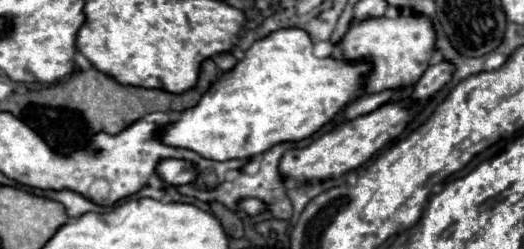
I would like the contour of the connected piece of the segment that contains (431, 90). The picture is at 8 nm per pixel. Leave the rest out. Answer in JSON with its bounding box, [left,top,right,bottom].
[411,60,455,100]

